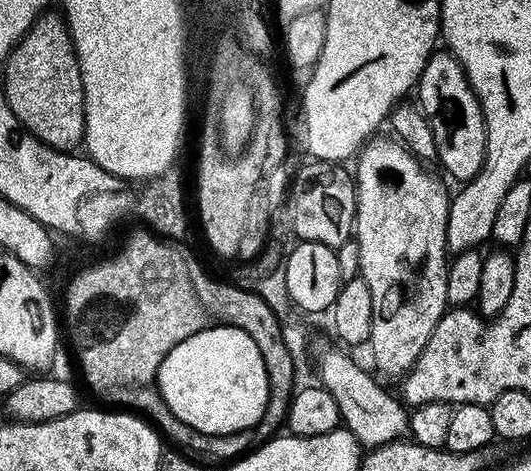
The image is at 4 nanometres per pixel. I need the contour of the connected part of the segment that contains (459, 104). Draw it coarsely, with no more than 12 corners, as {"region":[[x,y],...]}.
{"region":[[453,54],[417,84],[438,164],[459,183],[485,162],[477,93]]}

